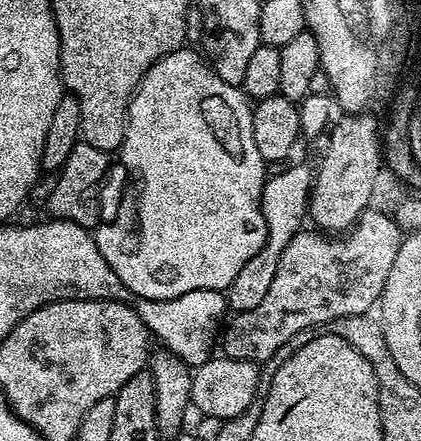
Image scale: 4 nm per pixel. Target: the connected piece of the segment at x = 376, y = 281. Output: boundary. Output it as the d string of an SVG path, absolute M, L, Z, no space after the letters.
M371 207L341 235L313 232L303 231L290 240L280 255L276 279L272 279L263 301L252 311L237 314L235 321L225 326L220 341L225 356L264 363L276 355L292 335L317 330L332 319L369 314L373 310L370 308L379 304L404 236L393 216Z

